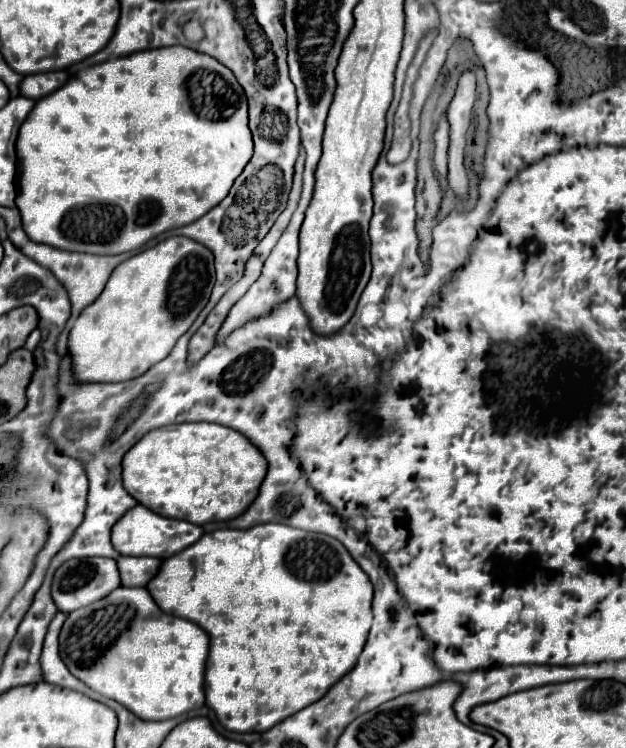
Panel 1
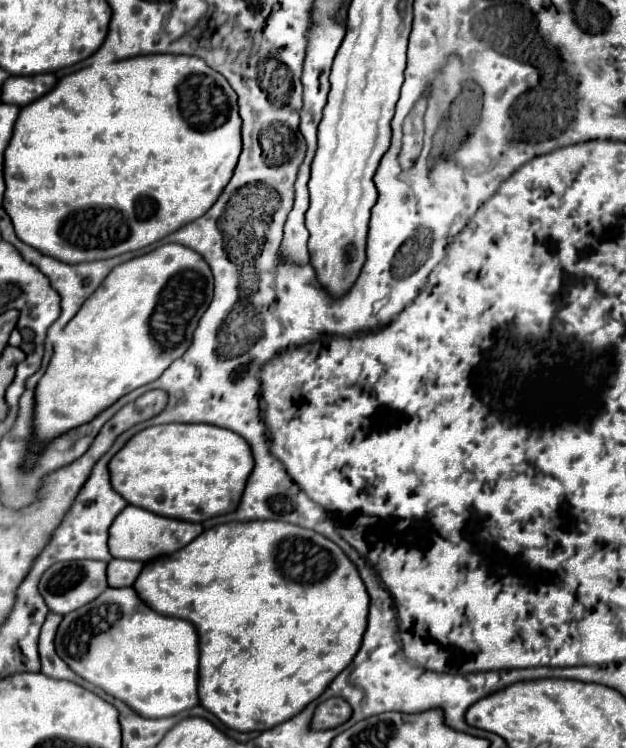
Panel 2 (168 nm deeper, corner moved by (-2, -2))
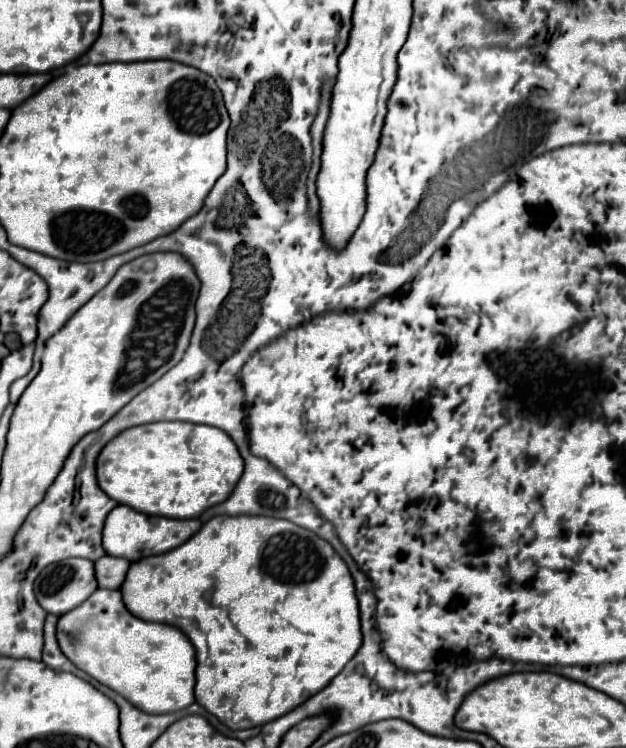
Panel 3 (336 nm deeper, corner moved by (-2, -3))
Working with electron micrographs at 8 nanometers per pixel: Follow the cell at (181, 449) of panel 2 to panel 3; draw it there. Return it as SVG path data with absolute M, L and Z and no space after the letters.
M153 422L153 424L143 424L143 426L133 426L127 428L125 432L117 434L111 442L107 442L107 446L101 450L101 454L97 456L97 484L99 488L113 498L119 504L131 506L137 512L149 514L149 516L165 516L165 518L197 518L201 512L205 512L209 506L215 506L219 502L223 502L223 498L227 498L231 494L231 490L235 488L235 484L239 482L243 474L243 458L237 450L237 446L229 440L229 436L221 430L215 430L211 426L203 426L203 424L191 424L191 422Z

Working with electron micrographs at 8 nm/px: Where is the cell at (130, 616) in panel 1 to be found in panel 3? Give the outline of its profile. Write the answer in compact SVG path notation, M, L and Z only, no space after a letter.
M97 588L81 606L57 622L61 652L83 672L135 702L139 710L167 714L195 702L195 650L175 626L145 622L123 606L119 590Z

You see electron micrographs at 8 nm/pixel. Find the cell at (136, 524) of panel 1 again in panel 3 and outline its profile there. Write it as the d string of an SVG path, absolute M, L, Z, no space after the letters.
M119 504L119 506L115 506L109 512L109 516L105 520L103 548L111 556L119 556L119 558L127 558L127 560L131 560L131 558L137 560L137 558L143 558L143 556L163 554L163 552L169 552L169 550L181 546L199 528L201 528L201 522L197 518L173 520L173 518L161 518L161 516L147 516L147 514L141 514L141 512L133 510L131 506Z

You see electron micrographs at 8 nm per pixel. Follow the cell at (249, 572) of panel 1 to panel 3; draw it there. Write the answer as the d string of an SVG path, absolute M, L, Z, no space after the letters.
M215 516L209 522L201 526L201 530L189 538L189 542L183 542L183 546L177 546L175 550L169 550L167 554L159 556L147 556L131 562L129 572L121 584L123 604L127 610L145 620L145 622L161 622L171 624L179 628L195 646L195 700L207 708L213 716L217 716L227 728L231 730L243 730L253 726L263 726L287 712L291 712L295 706L303 704L307 698L323 690L341 670L343 666L355 656L355 652L361 646L361 626L359 626L359 606L355 598L355 586L353 578L345 566L345 562L337 556L337 552L331 548L329 542L319 538L315 532L301 528L293 522L281 520L281 518L269 518L269 516Z

